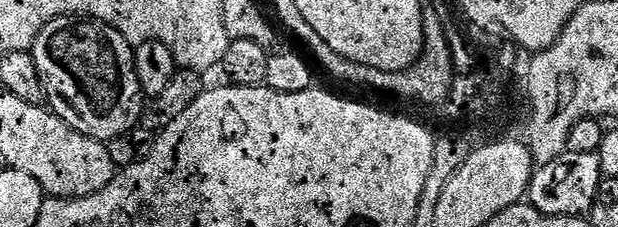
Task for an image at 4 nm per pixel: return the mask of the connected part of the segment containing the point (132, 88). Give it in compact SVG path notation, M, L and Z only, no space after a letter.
M69 16L53 18L36 37L38 55L32 55L32 58L42 79L46 105L74 131L94 137L97 141L112 143L115 137L141 124L146 104L136 74L134 49L114 25L102 27L102 19L72 20Z

